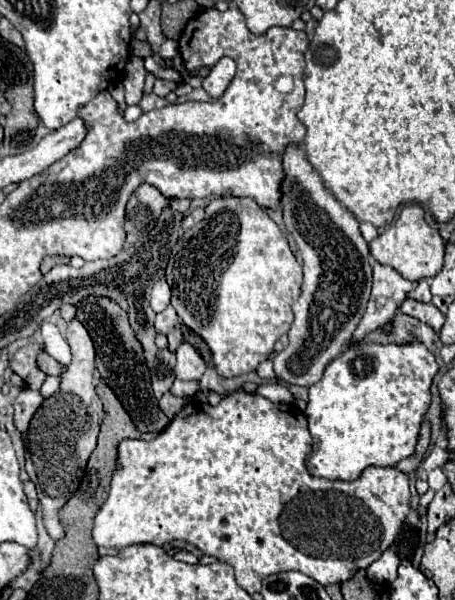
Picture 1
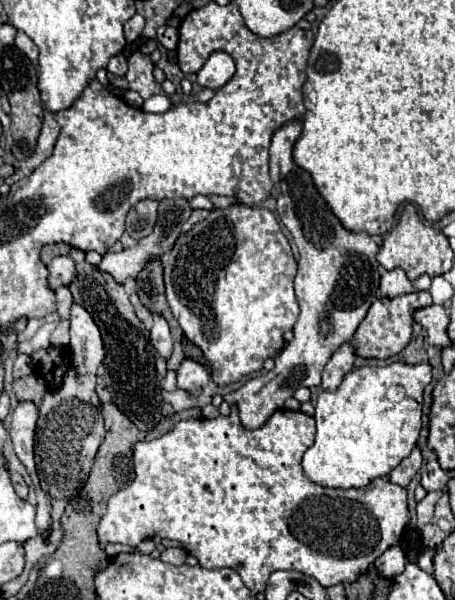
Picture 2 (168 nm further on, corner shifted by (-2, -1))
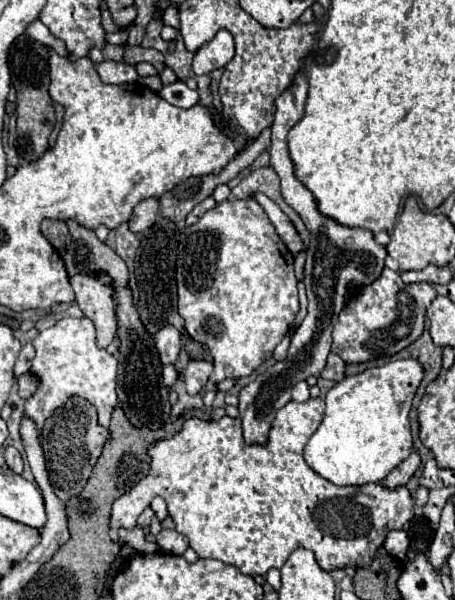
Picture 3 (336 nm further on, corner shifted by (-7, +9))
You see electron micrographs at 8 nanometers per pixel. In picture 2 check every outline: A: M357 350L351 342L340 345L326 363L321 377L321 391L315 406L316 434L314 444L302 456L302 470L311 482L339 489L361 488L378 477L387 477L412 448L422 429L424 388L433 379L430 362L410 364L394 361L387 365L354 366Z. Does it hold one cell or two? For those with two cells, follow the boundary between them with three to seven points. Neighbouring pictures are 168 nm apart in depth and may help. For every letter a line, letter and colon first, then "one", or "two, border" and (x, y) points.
A: two, border (354, 368), (342, 378), (338, 386), (333, 390), (321, 388)

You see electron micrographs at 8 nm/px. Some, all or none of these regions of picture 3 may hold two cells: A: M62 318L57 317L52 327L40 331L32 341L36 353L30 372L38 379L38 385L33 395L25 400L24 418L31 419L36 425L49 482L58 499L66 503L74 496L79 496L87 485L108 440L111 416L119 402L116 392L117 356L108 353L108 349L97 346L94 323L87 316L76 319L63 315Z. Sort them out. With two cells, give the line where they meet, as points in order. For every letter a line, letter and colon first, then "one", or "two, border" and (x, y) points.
A: two, border (107, 428), (96, 421), (96, 411), (86, 399), (73, 395), (45, 420), (39, 439)

